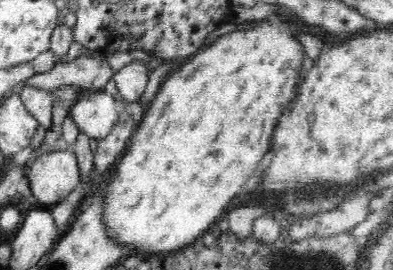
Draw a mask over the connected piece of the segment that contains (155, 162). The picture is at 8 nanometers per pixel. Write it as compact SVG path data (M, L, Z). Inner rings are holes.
M277 17L271 20L248 22L242 26L242 29L236 29L220 36L208 48L198 51L198 54L191 56L163 79L154 99L146 105L144 118L130 138L128 150L122 156L120 163L116 165L116 173L108 184L110 190L106 190L102 196L105 198L102 202L102 225L108 229L114 241L118 241L126 248L127 253L169 254L193 243L204 232L210 230L229 209L230 201L236 198L237 193L242 192L244 184L256 172L264 154L270 150L270 144L272 144L270 136L278 124L278 118L284 114L284 108L291 104L292 98L296 96L298 88L296 84L300 78L300 68L304 64L305 52L300 41L296 39L296 35L292 34L294 32L292 28L294 28L292 22L282 25L282 21Z

